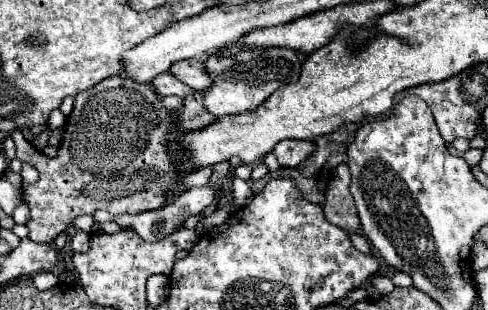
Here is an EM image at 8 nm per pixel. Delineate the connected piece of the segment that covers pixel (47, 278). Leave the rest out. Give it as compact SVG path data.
M42 272L42 274L34 276L34 286L38 290L50 290L56 284L58 284L58 280L56 280L56 276L52 272Z

